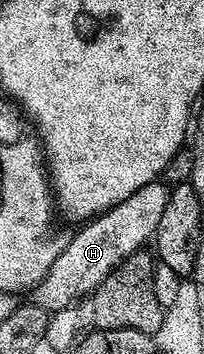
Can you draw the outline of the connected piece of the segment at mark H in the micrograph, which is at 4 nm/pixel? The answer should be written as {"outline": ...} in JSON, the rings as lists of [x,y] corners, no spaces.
{"outline":[[[157,179],[141,186],[119,205],[83,224],[83,228],[68,245],[59,250],[48,273],[30,292],[30,303],[49,313],[55,313],[75,306],[76,301],[82,298],[89,298],[101,281],[106,280],[115,268],[153,238],[169,196],[170,187]]]}

